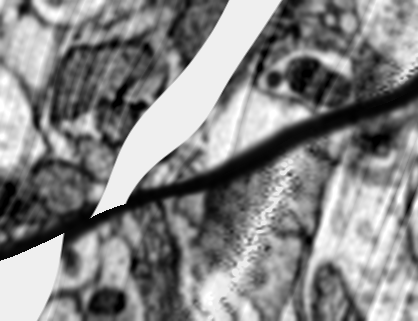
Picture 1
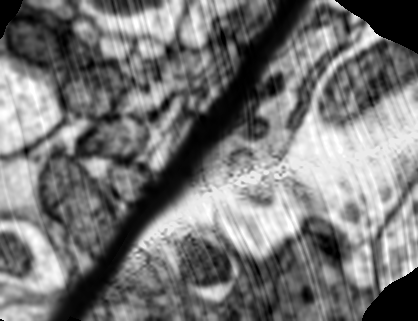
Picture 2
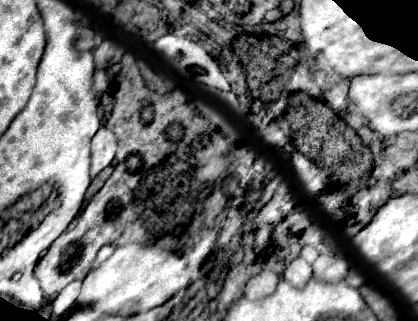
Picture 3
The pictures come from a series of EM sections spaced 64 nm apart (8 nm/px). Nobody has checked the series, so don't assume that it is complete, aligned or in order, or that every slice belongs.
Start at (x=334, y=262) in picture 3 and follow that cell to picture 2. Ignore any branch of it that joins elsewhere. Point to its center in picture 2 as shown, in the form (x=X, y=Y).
(x=112, y=48)

